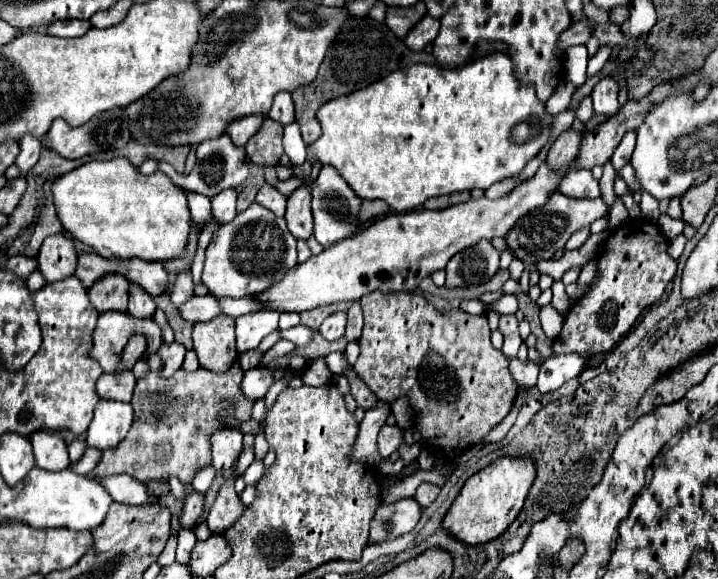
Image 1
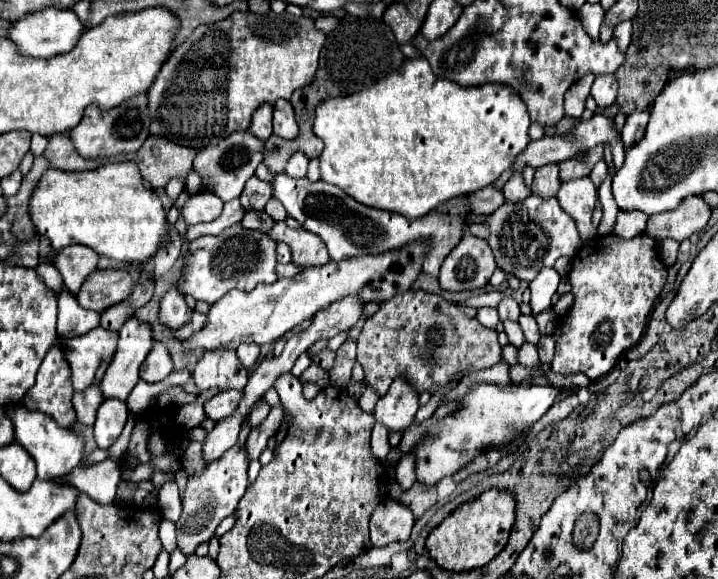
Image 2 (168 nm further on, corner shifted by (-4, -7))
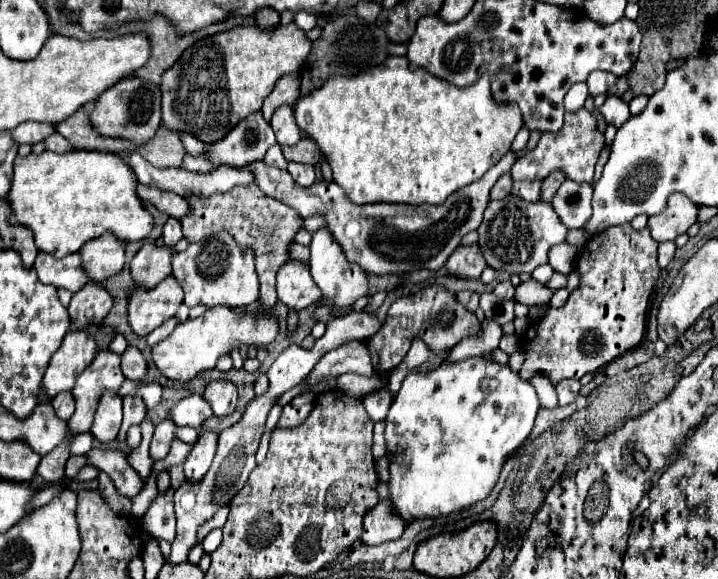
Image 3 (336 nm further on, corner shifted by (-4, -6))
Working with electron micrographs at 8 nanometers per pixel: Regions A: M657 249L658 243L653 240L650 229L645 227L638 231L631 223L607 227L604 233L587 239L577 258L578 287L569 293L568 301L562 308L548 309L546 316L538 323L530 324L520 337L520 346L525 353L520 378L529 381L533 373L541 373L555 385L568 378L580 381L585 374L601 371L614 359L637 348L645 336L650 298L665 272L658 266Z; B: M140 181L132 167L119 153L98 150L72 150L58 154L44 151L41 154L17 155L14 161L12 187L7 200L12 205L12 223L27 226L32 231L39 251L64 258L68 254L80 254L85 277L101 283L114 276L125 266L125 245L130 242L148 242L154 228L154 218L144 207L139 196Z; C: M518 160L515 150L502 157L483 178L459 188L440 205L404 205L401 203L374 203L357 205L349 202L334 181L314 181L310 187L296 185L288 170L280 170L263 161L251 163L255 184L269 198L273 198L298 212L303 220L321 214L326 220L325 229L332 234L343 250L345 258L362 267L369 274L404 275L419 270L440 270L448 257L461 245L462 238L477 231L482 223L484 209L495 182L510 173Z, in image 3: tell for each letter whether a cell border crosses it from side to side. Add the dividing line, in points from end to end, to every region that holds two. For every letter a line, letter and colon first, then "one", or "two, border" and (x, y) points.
A: one
B: two, border (124, 245), (109, 232), (104, 232), (95, 238), (88, 239), (76, 252)
C: one

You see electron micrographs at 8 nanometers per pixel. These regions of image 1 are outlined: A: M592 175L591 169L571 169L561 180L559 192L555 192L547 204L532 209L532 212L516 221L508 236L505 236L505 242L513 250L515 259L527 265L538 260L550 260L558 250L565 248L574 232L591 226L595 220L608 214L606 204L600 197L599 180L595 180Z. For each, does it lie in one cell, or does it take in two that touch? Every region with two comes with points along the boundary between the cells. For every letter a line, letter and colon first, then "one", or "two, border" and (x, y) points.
A: two, border (559, 192), (576, 198), (599, 197)

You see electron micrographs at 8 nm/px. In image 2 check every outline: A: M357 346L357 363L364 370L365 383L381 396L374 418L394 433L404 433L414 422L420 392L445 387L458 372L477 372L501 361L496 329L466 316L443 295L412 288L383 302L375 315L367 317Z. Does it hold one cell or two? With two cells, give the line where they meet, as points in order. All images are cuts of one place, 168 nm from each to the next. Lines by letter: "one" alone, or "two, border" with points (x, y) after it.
A: two, border (419, 392), (409, 384), (402, 374), (389, 385), (381, 396)

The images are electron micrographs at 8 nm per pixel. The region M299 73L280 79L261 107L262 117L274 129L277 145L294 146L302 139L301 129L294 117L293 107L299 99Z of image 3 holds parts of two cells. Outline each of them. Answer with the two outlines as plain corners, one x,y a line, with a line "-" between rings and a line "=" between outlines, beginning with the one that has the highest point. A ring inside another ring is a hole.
299,73
287,74
280,79
270,95
264,99
261,107
262,117
270,123
270,119
275,114
275,110
282,105
295,107
299,99
=
282,105
275,110
270,119
270,126
274,129
277,145
294,146
302,139
301,129
294,117
293,106

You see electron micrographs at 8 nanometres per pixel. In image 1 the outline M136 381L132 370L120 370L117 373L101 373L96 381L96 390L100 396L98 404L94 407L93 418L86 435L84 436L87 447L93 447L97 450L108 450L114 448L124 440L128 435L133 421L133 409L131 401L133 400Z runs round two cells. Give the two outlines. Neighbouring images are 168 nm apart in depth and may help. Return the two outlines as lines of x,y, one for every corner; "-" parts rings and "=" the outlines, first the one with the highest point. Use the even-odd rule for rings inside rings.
120,370
117,373
101,373
96,381
96,390
100,399
131,403
136,381
132,370
=
100,399
84,436
87,447
101,451
114,448
128,435
132,421
131,403

